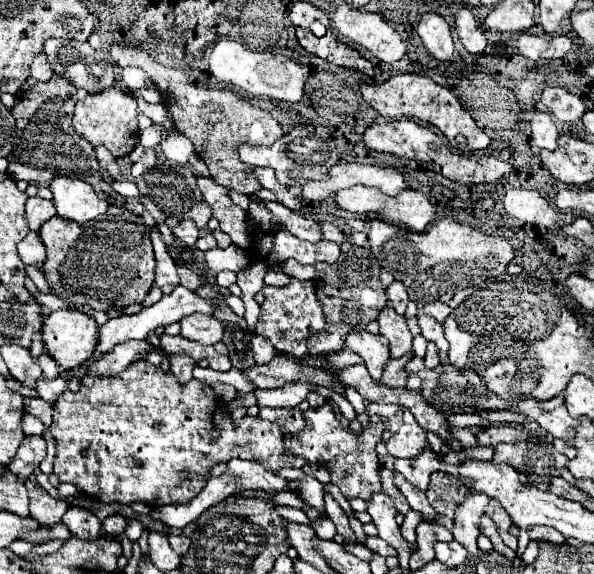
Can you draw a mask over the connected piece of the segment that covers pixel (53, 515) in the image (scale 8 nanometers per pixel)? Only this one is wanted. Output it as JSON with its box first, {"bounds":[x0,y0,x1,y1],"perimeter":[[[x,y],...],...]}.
{"bounds":[26,474,68,526],"perimeter":[[[32,474],[26,482],[28,494],[30,494],[30,516],[38,520],[42,526],[58,524],[62,514],[68,510],[68,504],[64,500],[54,500],[48,496],[48,492],[36,482],[36,476]]]}

